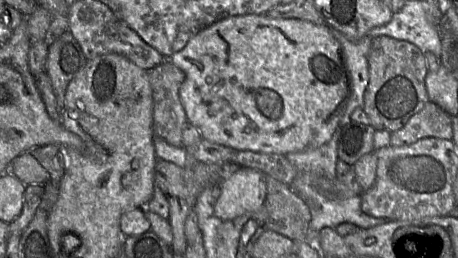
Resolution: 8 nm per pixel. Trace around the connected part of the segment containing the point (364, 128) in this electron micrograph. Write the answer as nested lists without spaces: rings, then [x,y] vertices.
[[[351,121],[345,125],[338,140],[338,158],[352,166],[360,157],[375,150],[375,131],[370,124]]]

